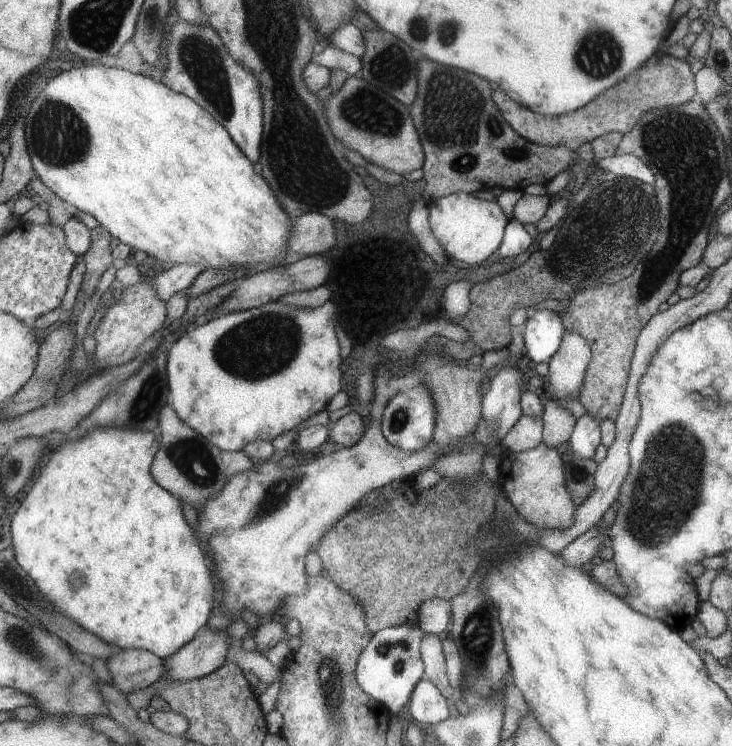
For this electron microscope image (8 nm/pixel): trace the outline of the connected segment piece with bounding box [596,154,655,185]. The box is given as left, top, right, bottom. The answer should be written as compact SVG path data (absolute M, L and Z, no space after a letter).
M612 155L612 158L600 160L596 164L607 173L612 172L616 177L626 177L637 181L642 181L644 184L653 185L655 183L654 173L644 164L640 157L634 155Z

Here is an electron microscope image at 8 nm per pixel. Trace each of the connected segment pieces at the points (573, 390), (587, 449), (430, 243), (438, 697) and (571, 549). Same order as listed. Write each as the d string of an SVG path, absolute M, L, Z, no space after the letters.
M565 331L557 354L548 361L548 387L554 400L579 394L591 358L591 348L584 337Z
M588 412L578 417L569 438L569 443L572 445L576 457L592 459L602 443L601 425L596 417Z
M422 199L414 202L409 213L409 230L418 239L420 246L422 246L422 250L424 250L428 256L432 256L434 262L444 264L450 258L440 244L440 241L436 238L436 235L433 233L428 215L429 203L426 200Z
M421 678L411 692L408 716L424 728L450 717L448 702L441 690L428 678Z
M599 523L578 536L577 539L567 544L562 550L560 555L569 565L573 567L584 566L594 556L598 555L598 550L602 546L607 545L610 529L602 534L598 525Z

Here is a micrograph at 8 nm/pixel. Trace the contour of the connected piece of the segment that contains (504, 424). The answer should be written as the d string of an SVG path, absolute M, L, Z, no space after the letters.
M504 367L490 382L481 414L482 421L495 426L495 439L501 440L523 415L522 378L524 374L520 369Z

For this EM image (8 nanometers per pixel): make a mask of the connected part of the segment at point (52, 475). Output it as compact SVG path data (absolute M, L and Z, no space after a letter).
M128 427L90 429L83 437L65 441L56 450L50 452L50 459L42 467L40 477L26 494L12 518L11 533L12 546L18 564L29 574L30 578L36 581L38 588L45 594L46 601L52 603L53 608L58 609L82 628L106 640L108 644L122 649L144 649L165 659L168 655L180 650L184 644L189 643L197 635L200 626L208 620L214 586L212 586L212 580L206 568L204 554L200 552L190 526L184 522L182 504L174 498L169 489L162 488L162 485L154 480L152 464L160 448L161 441L157 432L134 430Z

